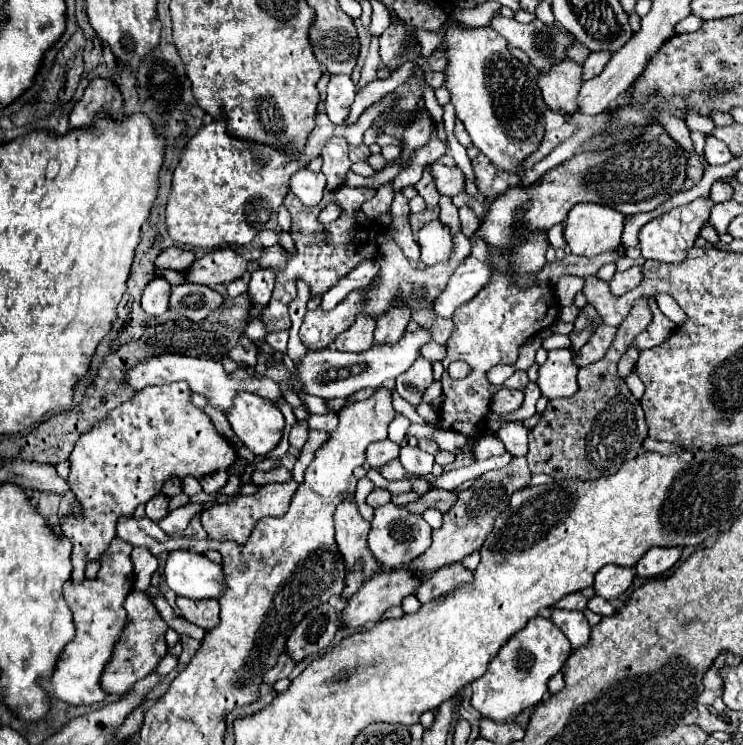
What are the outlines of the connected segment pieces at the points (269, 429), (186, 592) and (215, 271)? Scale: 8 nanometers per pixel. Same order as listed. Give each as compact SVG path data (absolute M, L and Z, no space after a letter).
M236 394L226 418L234 434L256 456L268 454L280 442L284 432L284 416L278 406L272 406L268 398L260 398L258 394Z
M170 552L164 576L176 596L184 596L190 600L220 598L226 590L222 564L216 564L204 554L196 552Z
M220 248L216 252L208 252L198 258L186 272L188 282L216 286L224 282L232 282L240 278L248 268L248 262L232 248Z

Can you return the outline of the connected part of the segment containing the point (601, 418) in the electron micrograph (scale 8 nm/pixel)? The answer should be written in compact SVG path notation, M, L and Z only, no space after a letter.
M638 300L628 318L618 326L618 334L606 356L578 370L578 392L570 398L550 400L540 422L528 434L528 466L532 474L544 472L554 480L584 478L594 480L614 474L624 460L636 458L648 434L648 424L640 402L618 376L618 362L634 338L652 322L646 300Z

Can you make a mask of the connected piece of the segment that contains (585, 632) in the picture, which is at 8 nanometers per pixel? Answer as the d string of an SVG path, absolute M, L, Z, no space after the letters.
M554 608L550 614L550 620L568 636L572 648L580 648L582 644L586 644L590 636L590 624L586 622L582 612Z

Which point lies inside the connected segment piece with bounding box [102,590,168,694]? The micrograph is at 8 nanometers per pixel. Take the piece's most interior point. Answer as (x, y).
(141, 646)

